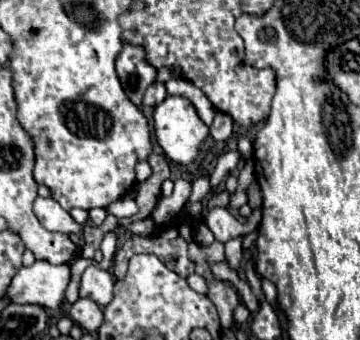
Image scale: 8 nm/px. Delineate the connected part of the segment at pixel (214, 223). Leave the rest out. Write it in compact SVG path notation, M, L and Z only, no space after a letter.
M216 207L206 217L208 229L214 233L216 241L220 241L220 243L226 243L226 241L230 241L234 237L240 237L240 235L249 234L256 230L262 219L262 210L261 208L255 209L244 224L236 221L232 215L230 217L228 215L230 215L228 208Z

